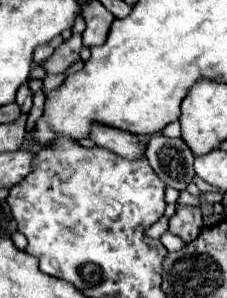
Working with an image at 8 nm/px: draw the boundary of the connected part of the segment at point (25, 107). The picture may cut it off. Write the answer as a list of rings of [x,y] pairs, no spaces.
[[[22,86],[22,88],[18,90],[18,94],[16,94],[16,104],[20,104],[20,110],[22,110],[24,114],[30,112],[30,108],[32,108],[32,92],[28,90],[28,86]]]

